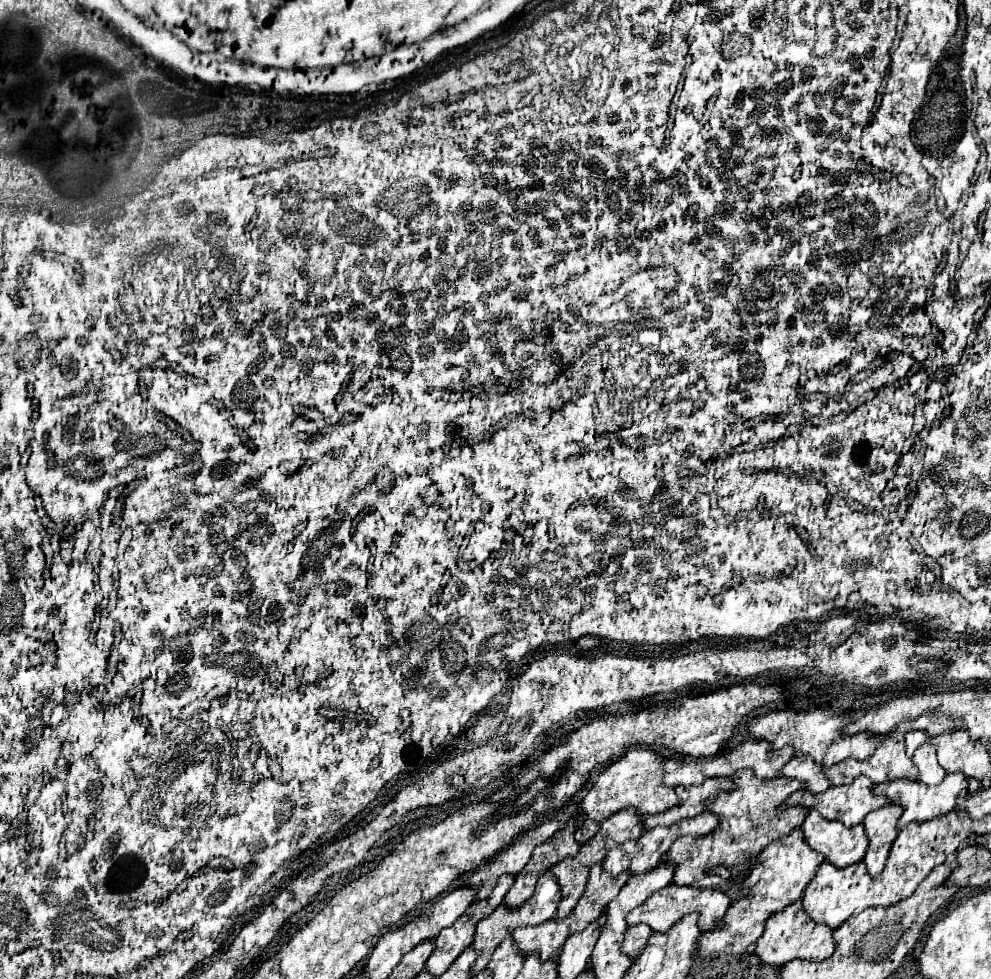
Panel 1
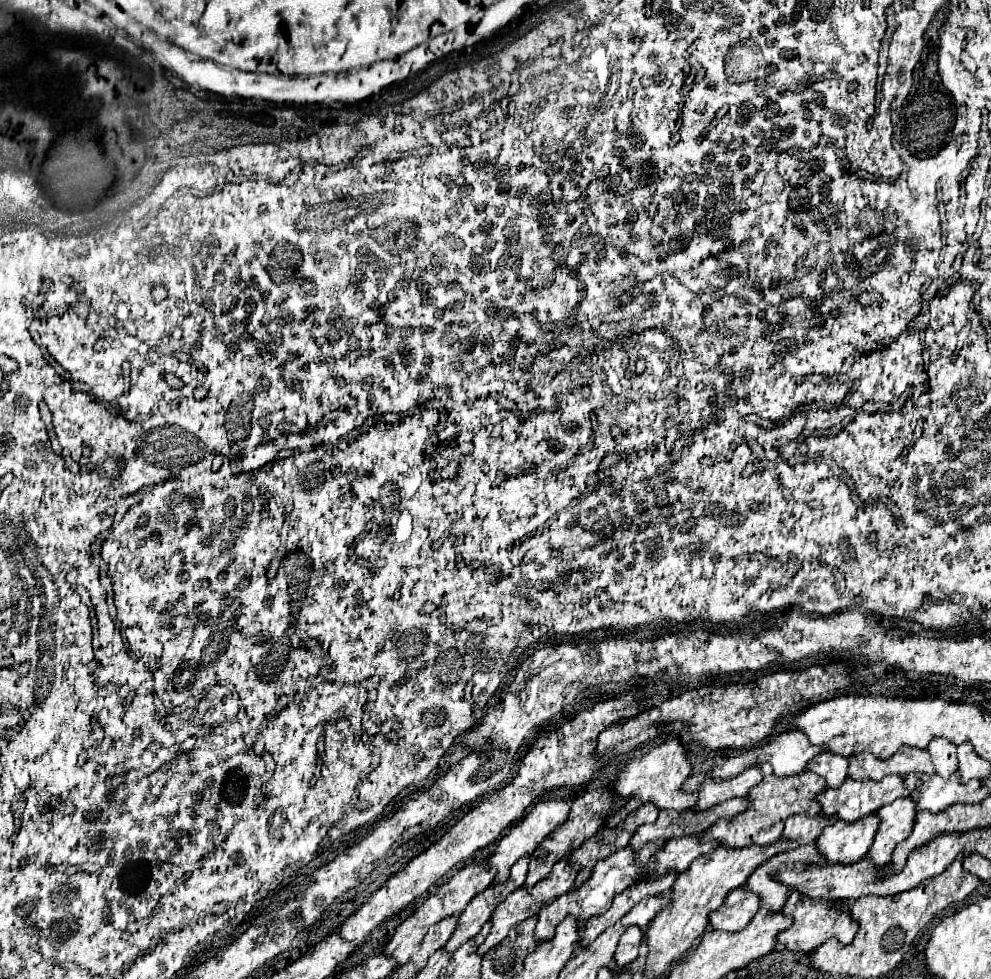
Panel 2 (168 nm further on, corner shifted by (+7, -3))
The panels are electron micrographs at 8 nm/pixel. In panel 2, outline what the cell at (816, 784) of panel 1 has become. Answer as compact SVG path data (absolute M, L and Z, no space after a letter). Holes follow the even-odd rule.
M824 752L824 754L818 754L816 758L812 758L808 762L806 770L812 770L818 776L822 776L828 782L828 788L838 788L848 776L848 762L850 762L850 758L846 758L846 756Z

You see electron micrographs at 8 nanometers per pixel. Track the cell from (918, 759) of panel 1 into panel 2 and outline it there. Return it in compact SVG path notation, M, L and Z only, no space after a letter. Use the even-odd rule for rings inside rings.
M936 738L932 746L928 746L928 752L932 754L936 774L942 778L948 778L958 770L958 758L956 758L956 746L950 744L946 738Z

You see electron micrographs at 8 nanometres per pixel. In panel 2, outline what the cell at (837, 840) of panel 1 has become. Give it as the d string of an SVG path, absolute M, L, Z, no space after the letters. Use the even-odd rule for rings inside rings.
M876 814L864 816L856 822L838 820L832 826L826 826L818 838L820 852L832 864L852 864L866 856L870 850L880 818Z

